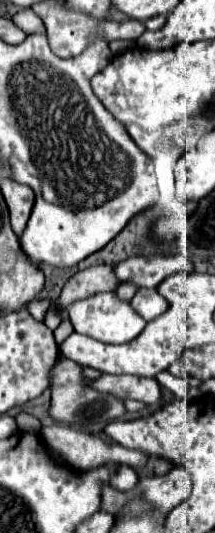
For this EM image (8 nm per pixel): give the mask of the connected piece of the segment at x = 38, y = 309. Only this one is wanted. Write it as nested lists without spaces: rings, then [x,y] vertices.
[[[37,298],[37,300],[31,300],[31,302],[27,304],[27,310],[29,310],[29,314],[31,314],[35,320],[41,320],[41,322],[43,322],[45,312],[49,310],[49,306],[51,306],[51,300],[47,300],[47,298]]]

